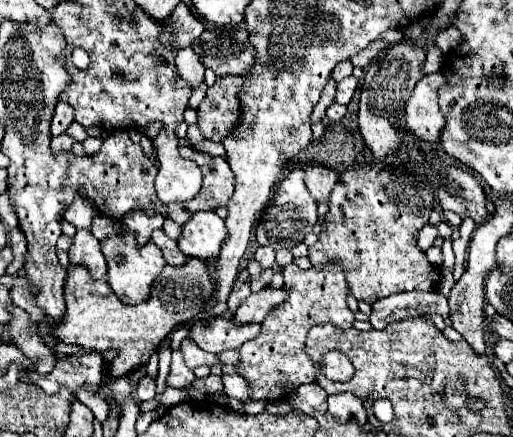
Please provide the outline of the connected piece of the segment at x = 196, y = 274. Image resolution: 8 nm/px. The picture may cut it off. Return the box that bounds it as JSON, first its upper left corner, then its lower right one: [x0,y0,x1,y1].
[55,259,215,377]

